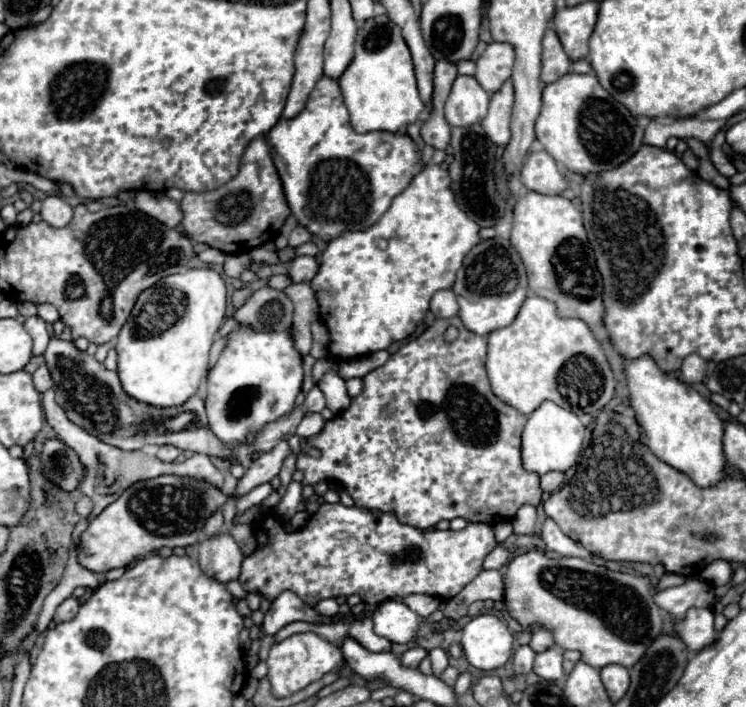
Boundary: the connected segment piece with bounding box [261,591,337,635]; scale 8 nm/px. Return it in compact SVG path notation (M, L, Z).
M283 591L277 599L271 601L271 609L265 613L263 619L263 633L275 635L279 629L293 621L307 621L307 623L335 623L335 617L323 617L313 607L305 605L293 591Z

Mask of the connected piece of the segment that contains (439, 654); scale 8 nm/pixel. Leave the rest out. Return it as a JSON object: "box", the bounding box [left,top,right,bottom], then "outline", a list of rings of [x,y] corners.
{"box":[429,649,449,677],"outline":[[[433,649],[433,651],[429,651],[429,657],[431,657],[431,669],[433,669],[433,673],[439,677],[439,675],[445,671],[445,667],[449,665],[449,657],[447,657],[447,653],[445,653],[443,649]]]}

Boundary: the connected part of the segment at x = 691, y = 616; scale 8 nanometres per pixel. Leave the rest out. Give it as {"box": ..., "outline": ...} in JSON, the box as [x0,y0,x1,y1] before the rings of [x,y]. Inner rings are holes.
{"box":[673,607,717,653],"outline":[[[691,607],[683,619],[675,619],[673,629],[687,645],[689,653],[697,653],[703,647],[711,645],[717,635],[717,631],[713,629],[713,611],[697,607]]]}

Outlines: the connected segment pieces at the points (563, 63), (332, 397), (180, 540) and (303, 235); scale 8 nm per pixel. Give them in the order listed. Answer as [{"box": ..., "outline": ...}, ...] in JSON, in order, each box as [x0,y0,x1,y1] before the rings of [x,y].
[{"box":[541,29,569,83],"outline":[[[547,29],[543,37],[543,71],[541,71],[541,81],[555,83],[559,77],[563,77],[569,71],[569,57],[563,51],[563,45],[553,29]]]},{"box":[317,365,351,415],"outline":[[[337,365],[317,383],[321,387],[321,391],[325,393],[325,399],[327,399],[327,407],[337,415],[337,413],[343,413],[351,399],[349,399],[349,393],[347,393],[347,387],[345,387],[345,381],[339,379],[337,375]]]},{"box":[77,475,227,571],"outline":[[[161,475],[155,479],[139,481],[125,489],[117,501],[107,505],[81,533],[77,543],[77,561],[89,571],[109,571],[127,567],[135,557],[151,555],[161,547],[187,547],[201,539],[203,523],[217,511],[227,497],[209,483]]]},{"box":[289,225,311,247],"outline":[[[297,225],[297,227],[291,231],[291,237],[289,237],[289,245],[291,245],[291,247],[299,247],[299,245],[307,243],[309,239],[311,239],[311,233],[309,233],[305,227]]]}]

